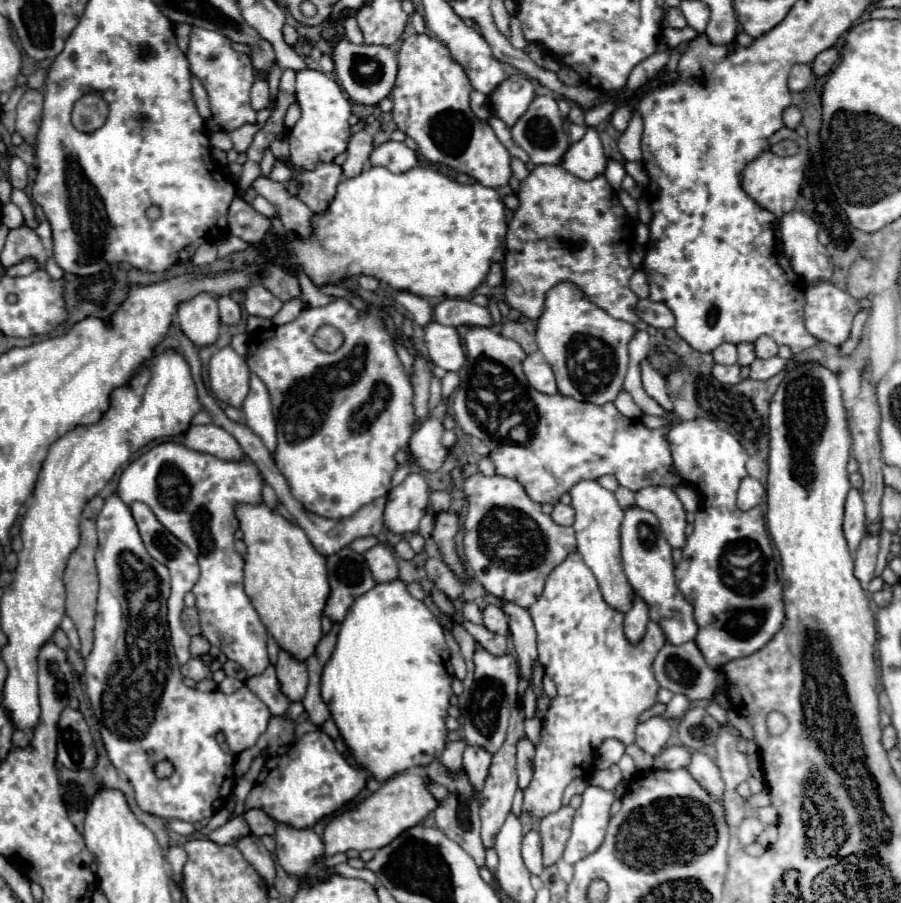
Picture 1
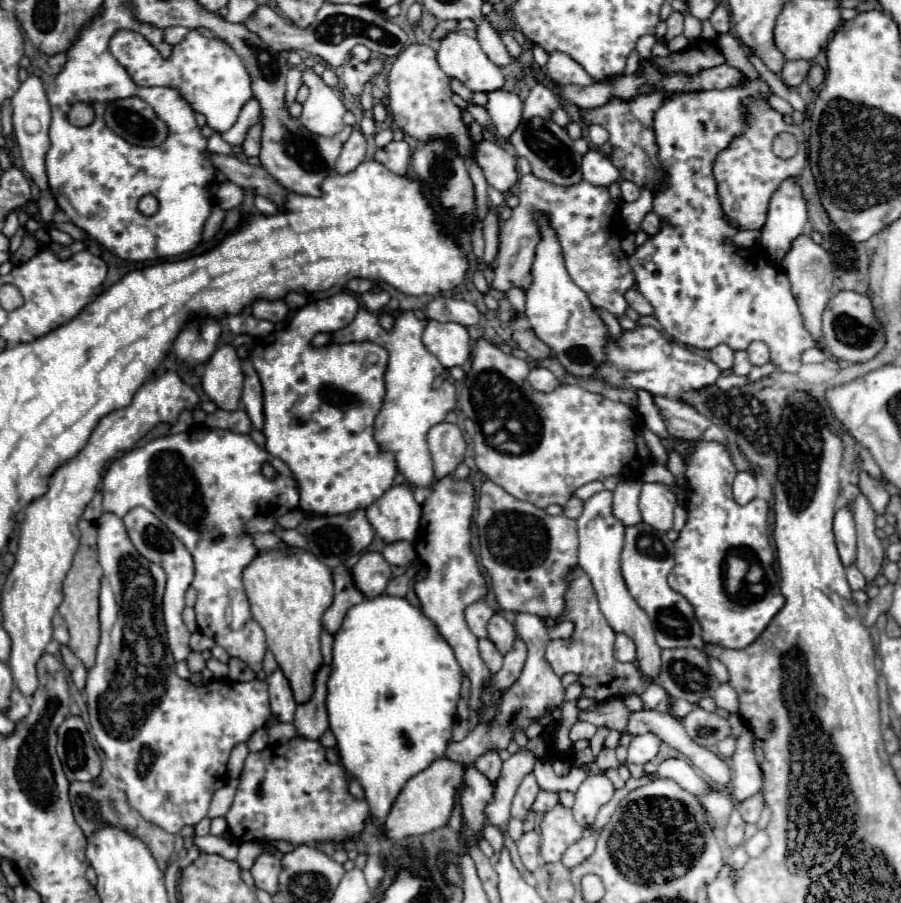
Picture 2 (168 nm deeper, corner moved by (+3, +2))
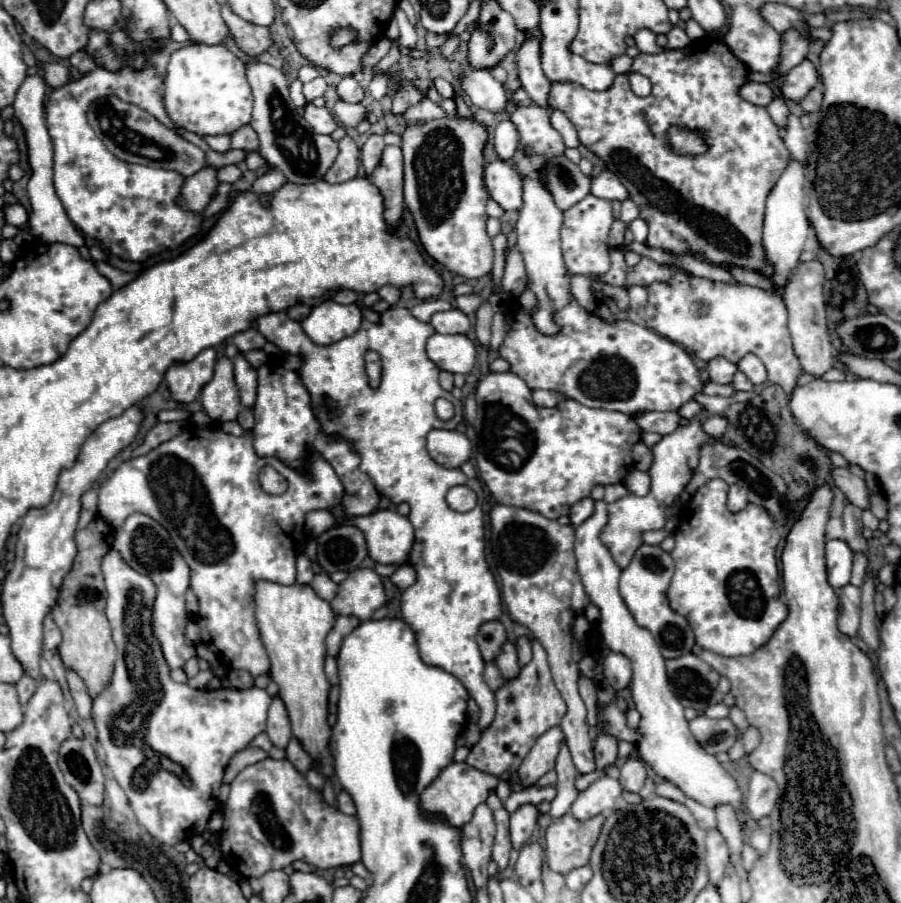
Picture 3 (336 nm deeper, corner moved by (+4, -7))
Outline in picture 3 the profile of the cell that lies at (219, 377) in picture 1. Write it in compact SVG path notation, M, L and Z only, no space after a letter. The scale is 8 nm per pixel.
M221 357L215 365L213 379L201 391L201 403L213 421L235 421L243 409L239 403L239 389L233 377L233 361Z

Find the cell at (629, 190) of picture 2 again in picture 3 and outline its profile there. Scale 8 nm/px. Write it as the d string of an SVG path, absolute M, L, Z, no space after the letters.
M631 199L621 201L621 219L623 219L625 223L631 223L631 221L637 219L637 217L639 217L639 207L637 207Z

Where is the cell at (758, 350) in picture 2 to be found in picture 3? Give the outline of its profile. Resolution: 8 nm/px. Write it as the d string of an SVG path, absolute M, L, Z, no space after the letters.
M745 355L739 363L737 363L737 367L755 383L755 385L761 385L761 383L765 383L765 379L767 379L767 371L765 371L765 365L763 365L763 361L757 357L757 355Z

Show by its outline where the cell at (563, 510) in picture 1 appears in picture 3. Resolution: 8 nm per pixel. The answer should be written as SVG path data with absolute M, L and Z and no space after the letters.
M587 497L587 499L581 499L579 503L575 503L569 511L569 519L571 519L571 525L573 527L579 527L579 523L583 523L593 511L593 499Z

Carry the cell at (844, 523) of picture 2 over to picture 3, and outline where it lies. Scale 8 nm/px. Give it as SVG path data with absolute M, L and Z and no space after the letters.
M843 539L827 541L827 575L835 589L849 583L853 569L853 551Z

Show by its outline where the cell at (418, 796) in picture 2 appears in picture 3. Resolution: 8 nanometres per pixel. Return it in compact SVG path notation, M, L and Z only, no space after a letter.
M451 763L447 765L439 777L421 793L419 805L425 815L443 815L451 827L461 827L467 823L473 815L473 809L483 803L491 789L495 789L497 777L481 773L473 767L467 767L467 763Z

